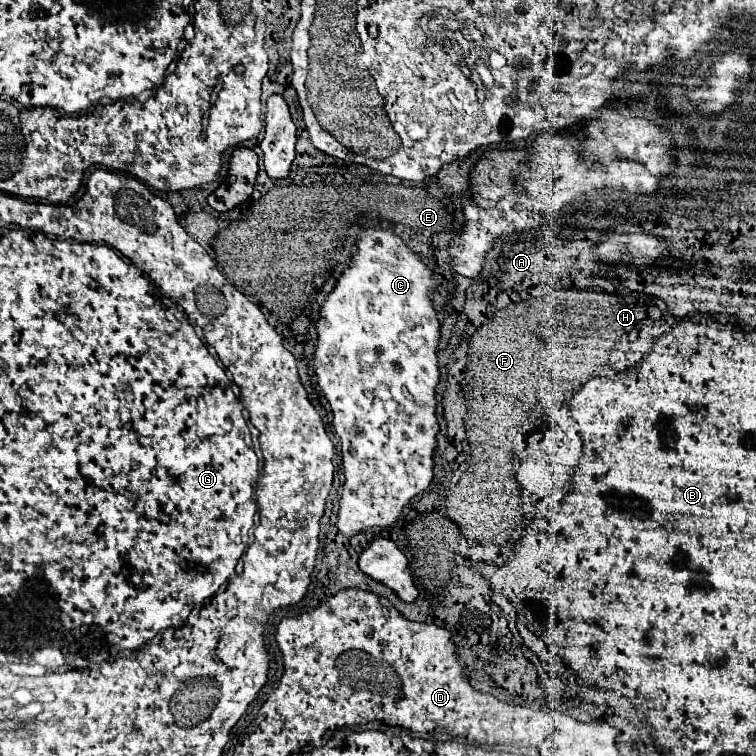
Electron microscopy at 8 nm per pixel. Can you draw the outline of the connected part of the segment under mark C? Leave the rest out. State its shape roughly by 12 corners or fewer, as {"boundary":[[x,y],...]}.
{"boundary":[[366,229],[322,305],[338,529],[388,527],[436,447],[434,273]]}

